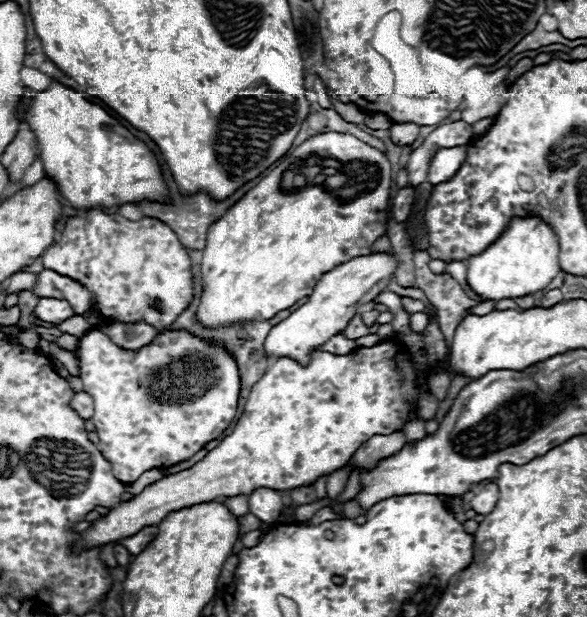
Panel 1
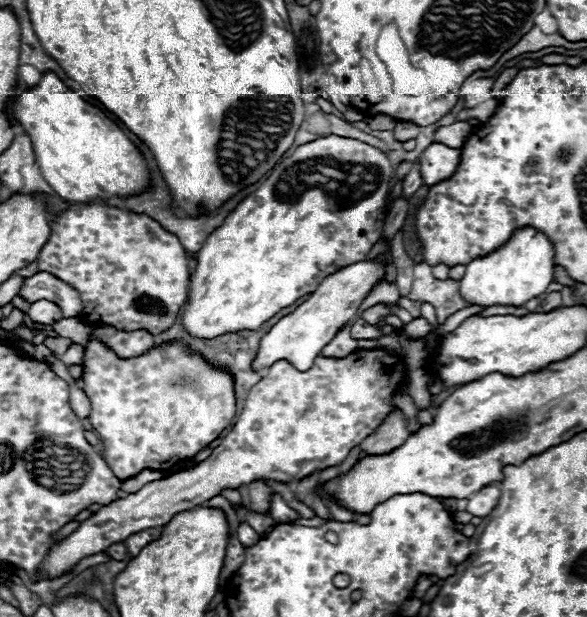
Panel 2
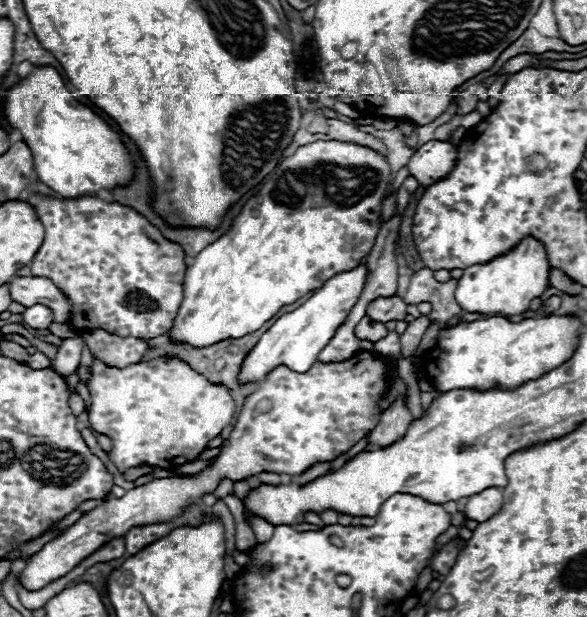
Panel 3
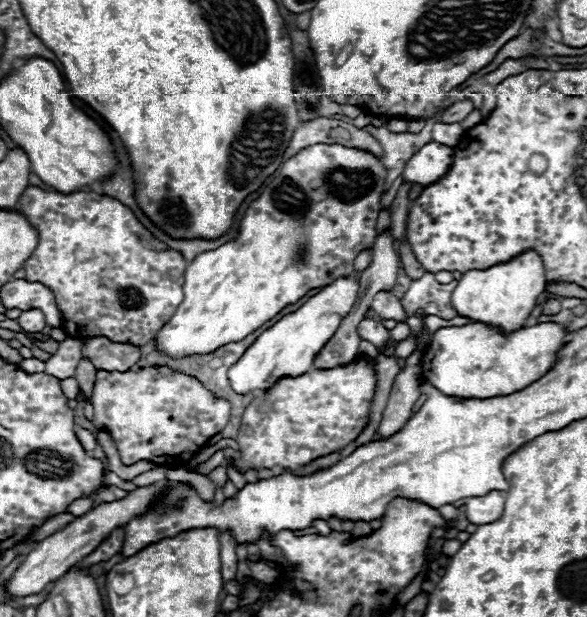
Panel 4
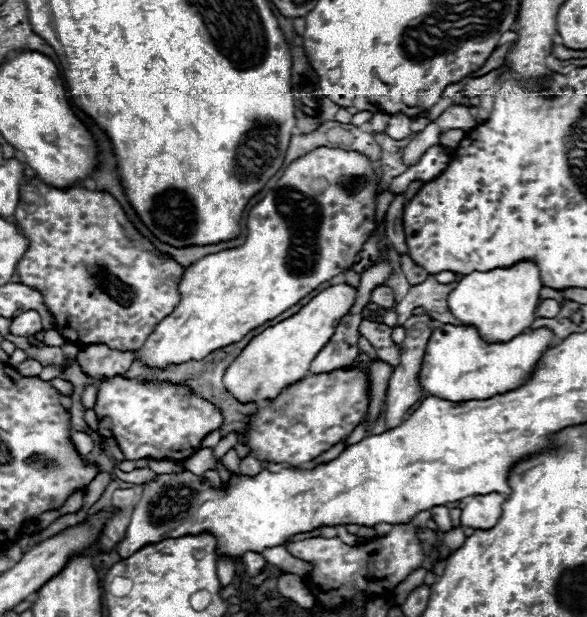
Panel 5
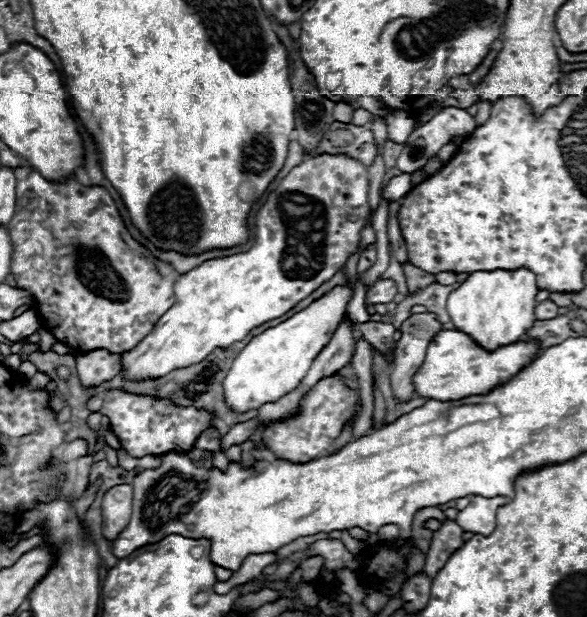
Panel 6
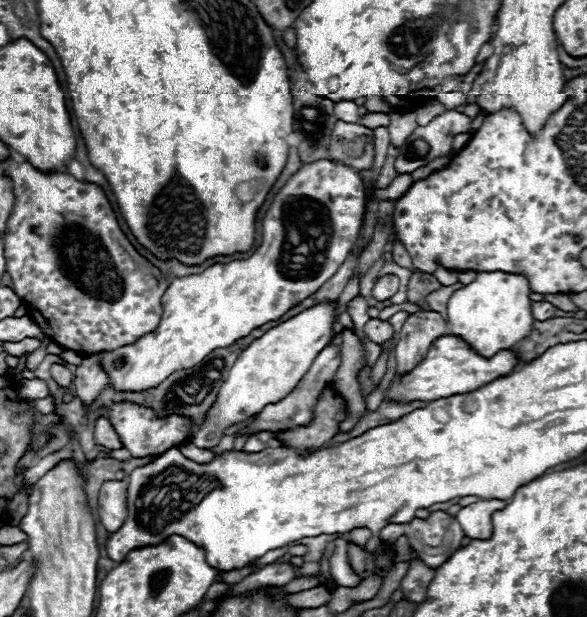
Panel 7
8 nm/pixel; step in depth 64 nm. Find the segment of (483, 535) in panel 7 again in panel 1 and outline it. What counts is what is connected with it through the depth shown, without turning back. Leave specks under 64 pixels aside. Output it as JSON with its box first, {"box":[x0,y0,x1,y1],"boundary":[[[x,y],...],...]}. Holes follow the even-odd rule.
{"box":[470,484,498,514],"boundary":[[[486,484],[482,486],[470,500],[470,510],[474,510],[476,514],[490,514],[490,510],[496,506],[498,502],[498,486],[496,484]]]}

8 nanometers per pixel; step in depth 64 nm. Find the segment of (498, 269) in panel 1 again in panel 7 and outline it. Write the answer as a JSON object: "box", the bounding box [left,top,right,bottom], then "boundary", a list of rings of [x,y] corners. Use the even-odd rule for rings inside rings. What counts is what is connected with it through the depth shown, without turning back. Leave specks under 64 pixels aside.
{"box":[448,272,534,358],"boundary":[[[478,272],[476,280],[456,290],[448,302],[450,334],[460,336],[476,354],[492,358],[502,350],[514,348],[532,330],[534,316],[530,312],[528,280],[518,274]]]}

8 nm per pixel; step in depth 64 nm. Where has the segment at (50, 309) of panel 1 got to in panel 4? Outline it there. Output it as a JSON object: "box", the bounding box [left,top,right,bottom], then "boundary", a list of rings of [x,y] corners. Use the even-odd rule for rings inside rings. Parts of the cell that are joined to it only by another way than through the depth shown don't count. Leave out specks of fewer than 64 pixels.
{"box":[18,308,46,334],"boundary":[[[36,308],[24,310],[24,312],[20,314],[20,318],[18,318],[18,324],[20,324],[22,332],[26,332],[26,334],[42,332],[44,326],[46,326],[46,324],[44,324],[44,314],[42,314],[40,310],[36,310]]]}

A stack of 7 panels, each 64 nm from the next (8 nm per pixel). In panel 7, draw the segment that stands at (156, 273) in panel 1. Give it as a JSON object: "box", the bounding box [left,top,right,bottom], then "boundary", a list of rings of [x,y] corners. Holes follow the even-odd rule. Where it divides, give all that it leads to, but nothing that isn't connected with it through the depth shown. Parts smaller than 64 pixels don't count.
{"box":[2,158,168,354],"boundary":[[[12,158],[2,162],[2,170],[12,180],[16,196],[14,214],[4,232],[6,272],[14,282],[12,290],[26,304],[36,326],[62,348],[78,354],[126,346],[154,330],[162,316],[160,298],[168,282],[134,262],[140,258],[136,258],[136,250],[120,230],[102,188],[92,182],[80,182],[66,172],[42,172],[28,162],[14,162]]]}

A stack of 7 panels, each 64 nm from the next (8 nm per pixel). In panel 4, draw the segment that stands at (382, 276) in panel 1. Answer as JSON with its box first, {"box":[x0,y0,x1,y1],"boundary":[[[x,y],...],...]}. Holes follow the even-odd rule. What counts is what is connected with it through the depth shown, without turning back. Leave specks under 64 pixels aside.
{"box":[228,276,358,394],"boundary":[[[352,276],[338,278],[324,286],[316,296],[312,296],[302,308],[286,314],[272,328],[262,332],[252,346],[240,356],[236,364],[228,368],[228,382],[236,394],[266,392],[284,376],[302,376],[312,368],[312,362],[322,350],[322,346],[334,336],[342,318],[350,312],[356,302],[358,280]]]}

